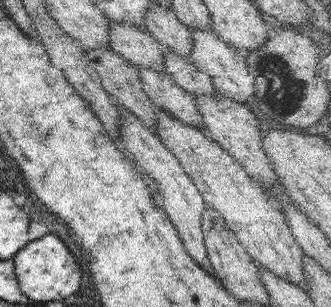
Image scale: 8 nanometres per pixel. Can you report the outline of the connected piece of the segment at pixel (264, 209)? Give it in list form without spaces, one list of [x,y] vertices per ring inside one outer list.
[[[155,107],[155,111],[157,111],[157,135],[167,150],[178,158],[187,176],[197,185],[206,206],[225,219],[227,226],[246,253],[273,275],[309,291],[309,282],[303,265],[306,254],[293,238],[283,210],[274,200],[266,197],[264,190],[251,180],[237,159],[207,137],[203,130],[183,124],[163,112],[161,108]]]

